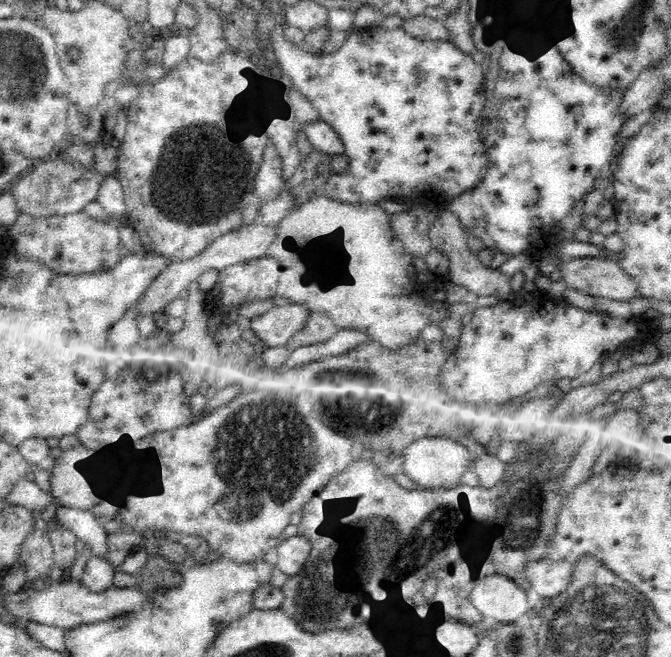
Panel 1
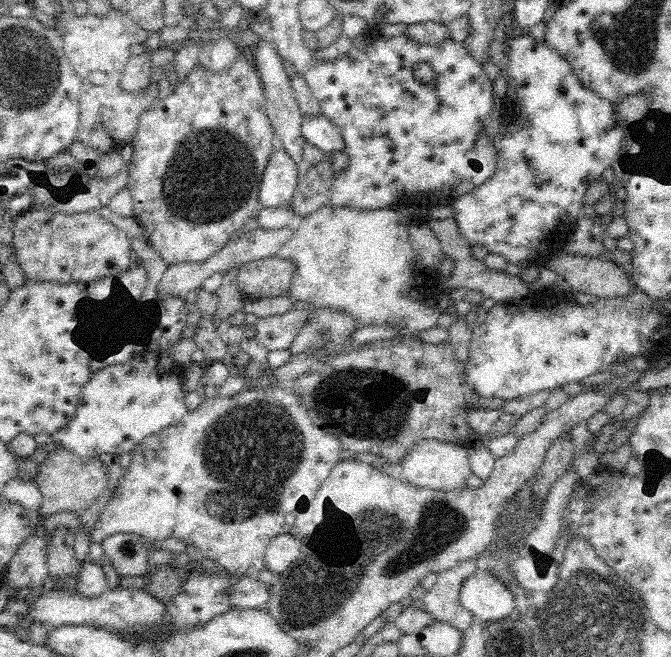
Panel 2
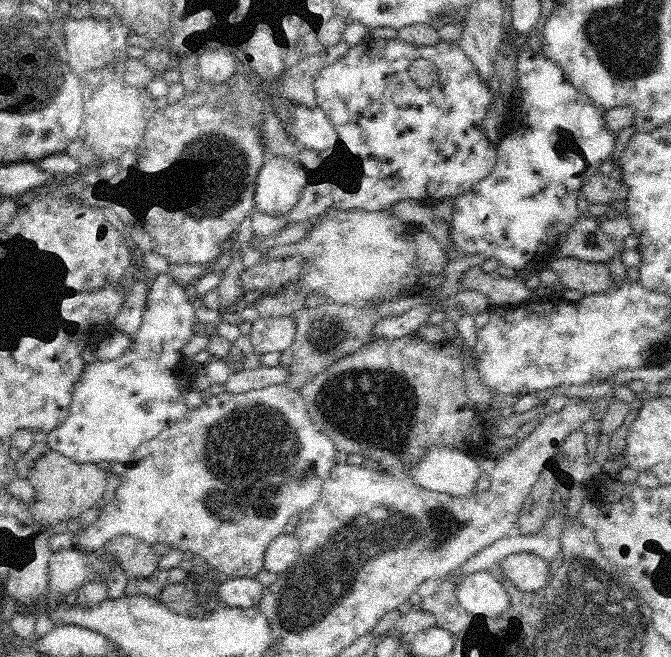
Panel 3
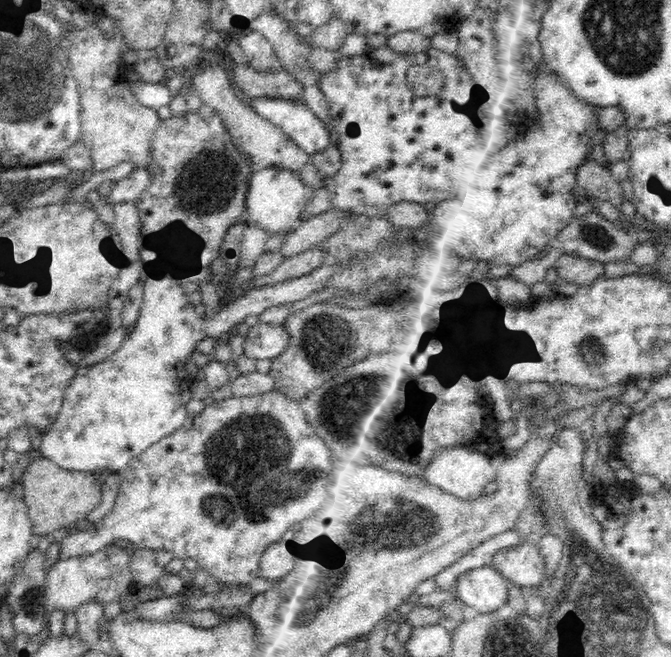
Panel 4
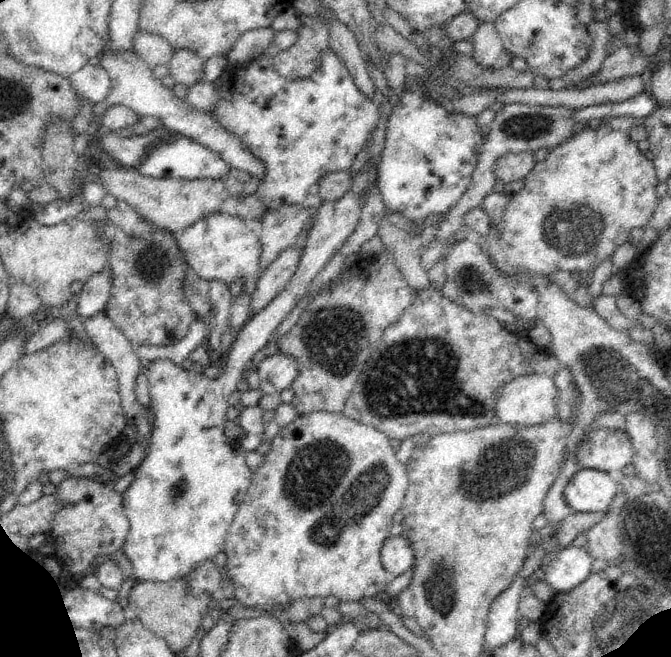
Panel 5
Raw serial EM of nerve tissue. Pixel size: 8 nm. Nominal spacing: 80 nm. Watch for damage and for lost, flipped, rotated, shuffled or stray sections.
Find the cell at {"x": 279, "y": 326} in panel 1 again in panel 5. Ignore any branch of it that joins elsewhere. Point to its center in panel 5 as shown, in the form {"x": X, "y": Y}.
{"x": 277, "y": 372}

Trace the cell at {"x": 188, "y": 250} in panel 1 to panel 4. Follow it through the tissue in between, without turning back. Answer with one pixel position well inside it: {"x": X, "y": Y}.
{"x": 198, "y": 187}

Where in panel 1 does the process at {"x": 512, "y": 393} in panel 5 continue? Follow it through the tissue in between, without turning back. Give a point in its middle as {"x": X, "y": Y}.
{"x": 439, "y": 463}

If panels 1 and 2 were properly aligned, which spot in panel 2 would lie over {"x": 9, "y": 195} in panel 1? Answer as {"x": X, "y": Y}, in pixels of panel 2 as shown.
{"x": 17, "y": 197}

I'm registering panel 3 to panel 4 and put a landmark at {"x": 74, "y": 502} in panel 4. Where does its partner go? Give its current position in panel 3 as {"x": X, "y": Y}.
{"x": 76, "y": 497}

